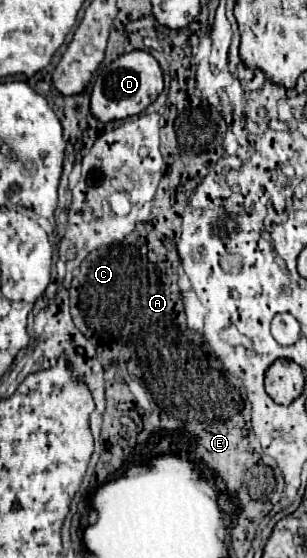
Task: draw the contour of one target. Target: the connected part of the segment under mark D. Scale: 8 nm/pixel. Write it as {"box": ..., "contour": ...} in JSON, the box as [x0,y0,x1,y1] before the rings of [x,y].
{"box":[90,51,164,121],"contour":[[[130,51],[120,55],[116,61],[112,61],[108,67],[104,67],[94,83],[90,107],[92,113],[100,121],[114,121],[114,119],[126,119],[132,115],[142,113],[164,89],[164,77],[158,61],[148,51]]]}

